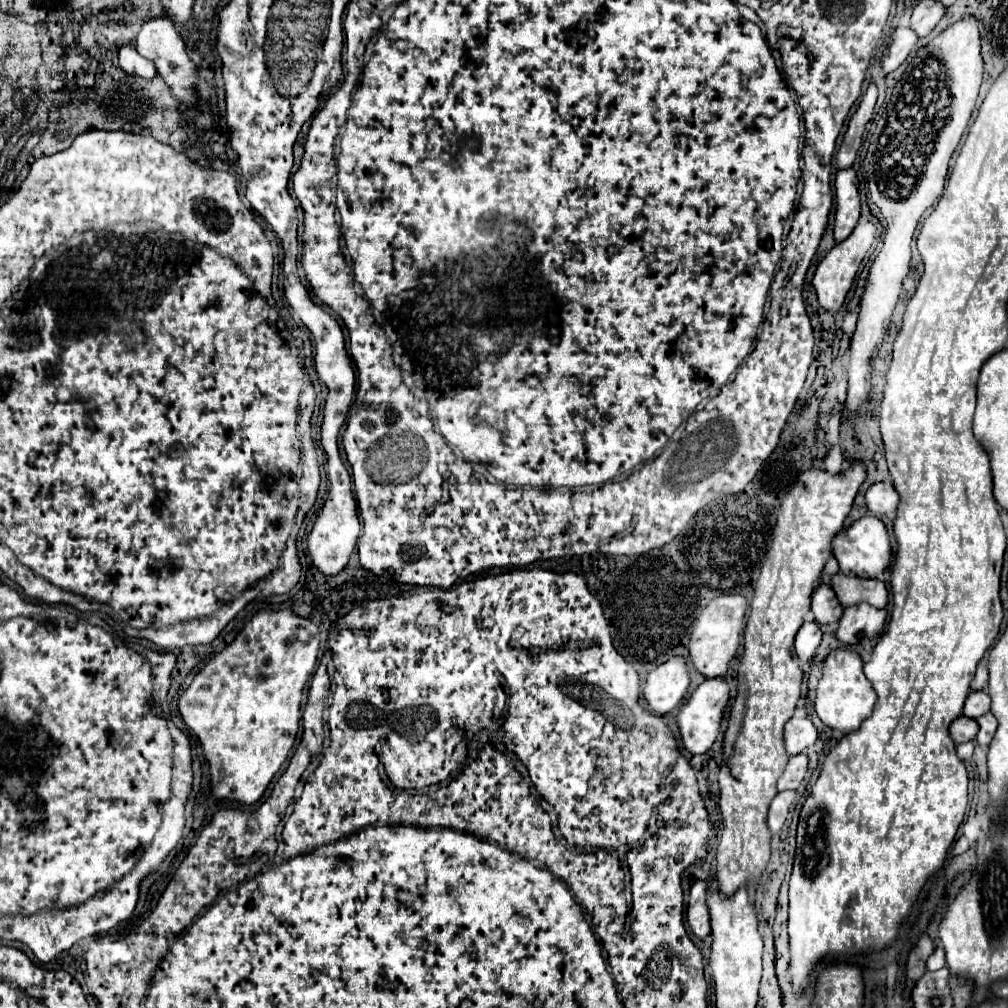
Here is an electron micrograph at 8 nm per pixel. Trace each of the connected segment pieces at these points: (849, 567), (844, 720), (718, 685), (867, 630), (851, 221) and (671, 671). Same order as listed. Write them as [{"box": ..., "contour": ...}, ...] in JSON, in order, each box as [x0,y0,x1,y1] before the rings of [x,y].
[{"box":[831,516,891,578],"contour":[[[873,516],[859,518],[845,532],[839,532],[831,540],[831,552],[837,558],[839,570],[843,574],[853,574],[861,578],[881,578],[891,562],[891,544],[889,544],[887,528],[879,518]]]},{"box":[815,648,877,734],"contour":[[[847,648],[831,650],[823,662],[823,676],[817,684],[817,698],[815,698],[817,716],[829,728],[839,730],[841,734],[849,734],[857,730],[865,718],[871,716],[875,700],[877,700],[877,694],[873,690],[873,684],[863,674],[863,662],[859,654]]]},{"box":[677,678,729,754],"contour":[[[723,678],[705,680],[699,688],[693,690],[689,700],[681,706],[677,714],[677,726],[679,726],[681,744],[685,750],[689,750],[691,754],[705,754],[713,746],[727,702],[729,702],[729,684]]]},{"box":[835,604,887,644],"contour":[[[855,604],[843,608],[843,614],[839,618],[839,628],[835,636],[843,644],[859,644],[863,640],[873,640],[885,626],[887,612],[873,608],[869,604]]]},{"box":[833,168,861,244],"contour":[[[853,168],[837,172],[835,198],[837,198],[837,210],[835,210],[833,238],[839,244],[853,232],[853,228],[857,226],[859,214],[861,214],[859,180],[857,180],[857,174]]]},{"box":[643,656,689,716],"contour":[[[675,656],[665,664],[657,666],[653,672],[649,672],[643,686],[643,698],[655,714],[663,716],[681,704],[687,688],[689,688],[687,664],[681,656]]]}]

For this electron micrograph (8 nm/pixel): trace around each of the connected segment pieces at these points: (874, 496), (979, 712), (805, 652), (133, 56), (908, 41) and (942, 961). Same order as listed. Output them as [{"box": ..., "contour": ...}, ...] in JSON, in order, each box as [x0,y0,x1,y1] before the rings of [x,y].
[{"box":[865,482,897,514],"contour":[[[877,482],[865,494],[867,508],[873,514],[893,514],[897,510],[897,492],[891,482]]]},{"box":[963,690,991,718],"contour":[[[977,690],[977,692],[971,692],[965,700],[965,706],[963,706],[963,714],[967,718],[979,718],[983,716],[985,712],[989,712],[989,706],[991,706],[991,698],[987,692],[983,690]]]},{"box":[795,622,821,662],"contour":[[[805,622],[795,636],[795,652],[801,662],[811,662],[821,644],[821,630],[817,622]]]},{"box":[119,44,157,80],"contour":[[[127,44],[125,48],[121,48],[121,52],[119,52],[119,68],[125,74],[147,78],[147,80],[151,80],[157,74],[153,64],[149,64],[149,60],[145,60],[143,56],[139,56],[139,52],[133,48],[133,44]]]},{"box":[881,26,917,74],"contour":[[[909,26],[895,28],[895,32],[891,34],[889,48],[881,56],[881,68],[883,68],[883,72],[889,74],[895,68],[899,68],[905,62],[905,58],[909,56],[909,52],[911,52],[911,48],[915,44],[917,44],[917,34]]]},{"box":[927,947,946,971],"contour":[[[937,947],[927,960],[927,969],[936,971],[946,966],[946,955],[943,948]]]}]

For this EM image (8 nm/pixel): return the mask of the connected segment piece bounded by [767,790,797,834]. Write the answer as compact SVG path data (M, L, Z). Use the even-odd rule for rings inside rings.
M791 790L779 792L773 798L773 802L769 806L769 814L767 814L767 826L769 826L771 834L777 834L781 830L781 826L787 820L789 808L791 808L791 804L793 804L795 798L797 798L797 792L791 792Z

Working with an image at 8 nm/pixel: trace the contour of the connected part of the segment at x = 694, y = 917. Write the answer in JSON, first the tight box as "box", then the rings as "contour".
{"box":[687,882,711,940],"contour":[[[695,882],[691,888],[687,904],[687,924],[699,940],[703,940],[711,932],[709,910],[705,904],[705,882]]]}

